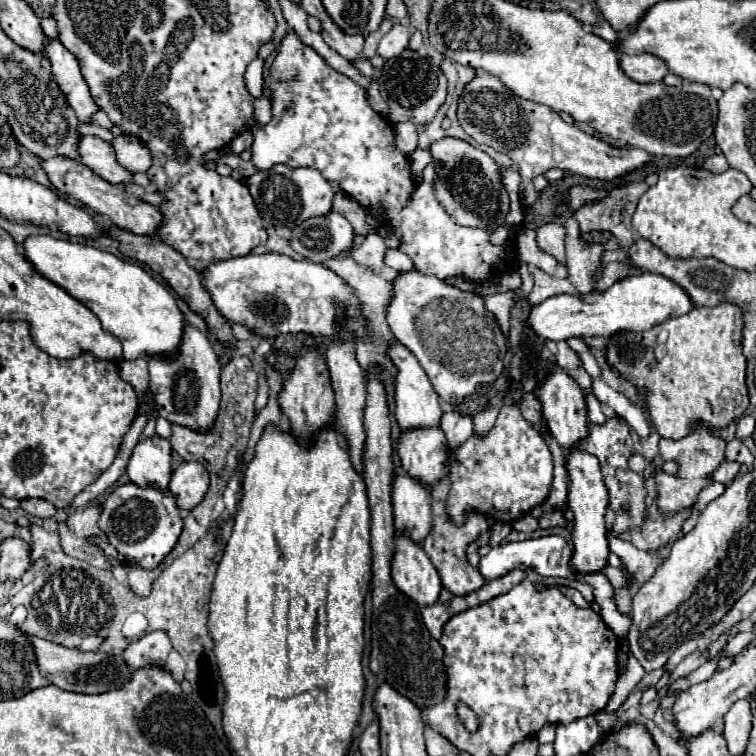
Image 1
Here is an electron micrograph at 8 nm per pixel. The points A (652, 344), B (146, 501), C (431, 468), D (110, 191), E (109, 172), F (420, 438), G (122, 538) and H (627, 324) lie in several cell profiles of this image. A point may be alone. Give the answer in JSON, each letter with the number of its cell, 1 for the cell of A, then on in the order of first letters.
{"A":1,"B":2,"C":3,"D":4,"E":5,"F":3,"G":2,"H":6}

